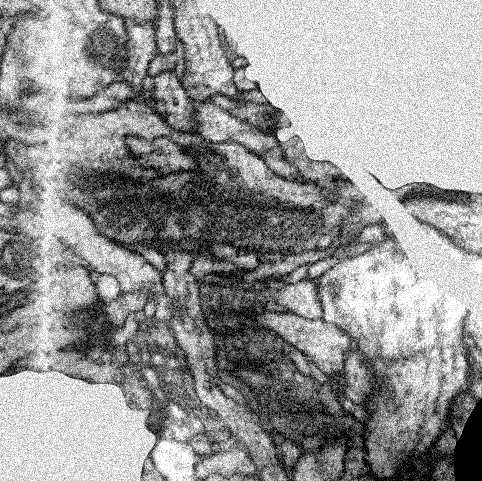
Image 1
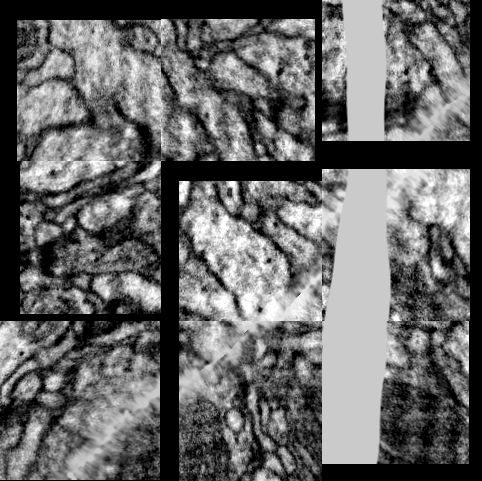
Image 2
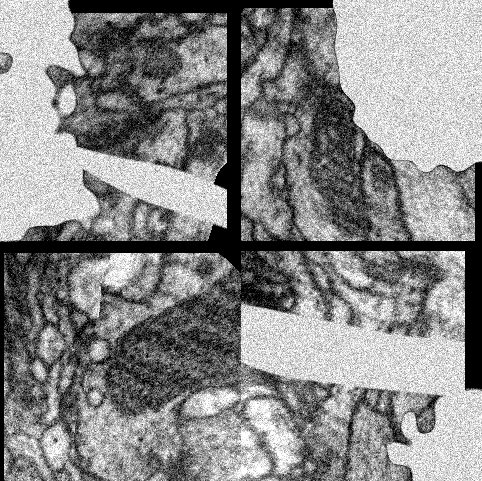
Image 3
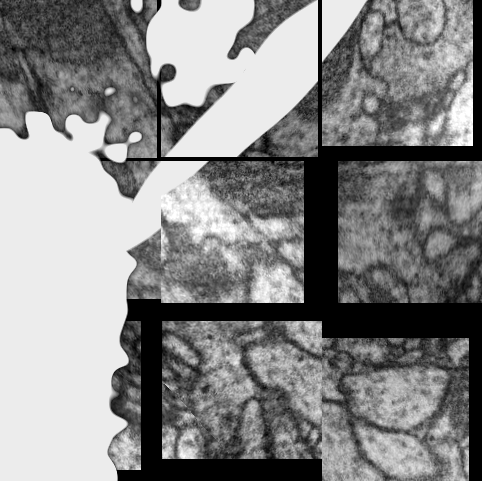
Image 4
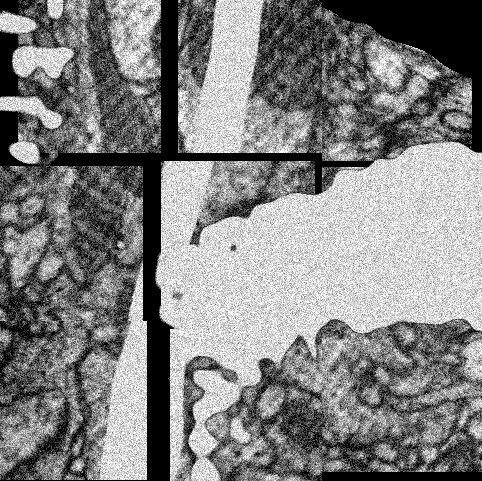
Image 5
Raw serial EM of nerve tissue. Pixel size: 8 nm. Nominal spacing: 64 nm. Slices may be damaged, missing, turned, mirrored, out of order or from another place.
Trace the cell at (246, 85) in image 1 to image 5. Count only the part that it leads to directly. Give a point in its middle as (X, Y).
(44, 319)

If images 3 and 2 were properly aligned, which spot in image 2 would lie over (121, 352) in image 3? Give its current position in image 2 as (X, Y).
(222, 432)

